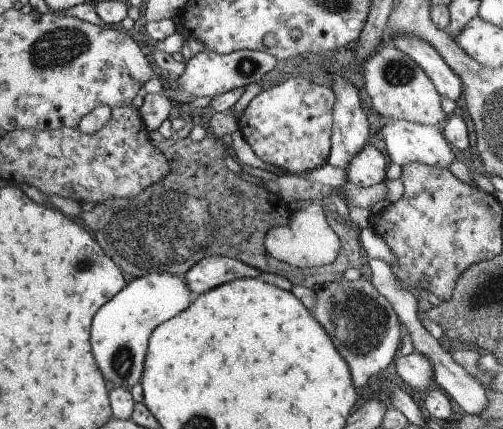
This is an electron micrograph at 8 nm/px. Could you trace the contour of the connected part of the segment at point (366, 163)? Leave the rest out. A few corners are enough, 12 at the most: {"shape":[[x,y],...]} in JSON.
{"shape":[[371,143],[346,166],[346,180],[371,187],[385,178],[381,152]]}

